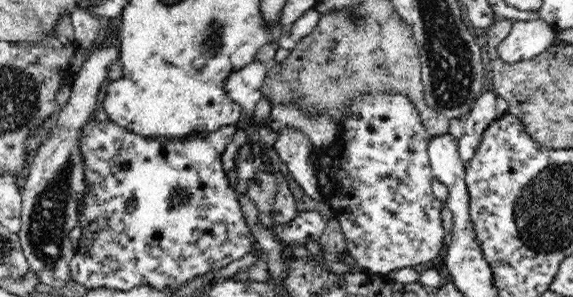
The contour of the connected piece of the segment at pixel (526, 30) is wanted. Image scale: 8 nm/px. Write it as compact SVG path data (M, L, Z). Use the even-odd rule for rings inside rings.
M545 20L512 21L509 35L499 43L498 54L507 63L531 59L553 45L556 32Z

